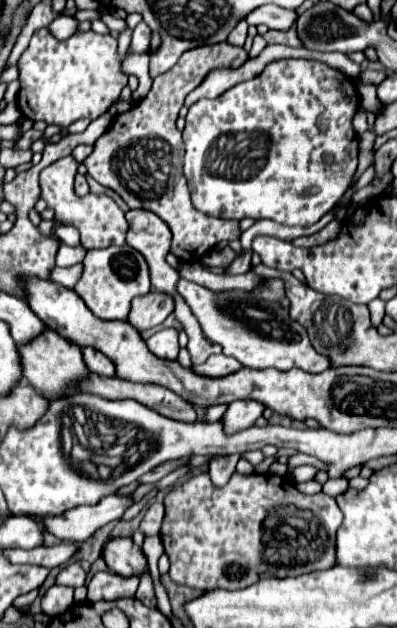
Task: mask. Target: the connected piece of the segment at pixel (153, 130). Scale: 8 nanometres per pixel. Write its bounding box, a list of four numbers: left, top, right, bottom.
[83,41,247,263]

